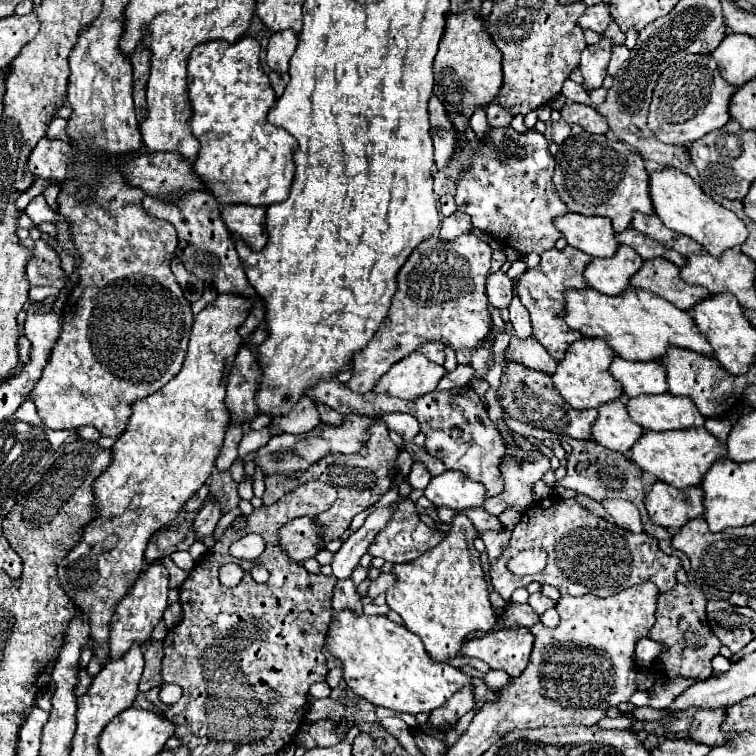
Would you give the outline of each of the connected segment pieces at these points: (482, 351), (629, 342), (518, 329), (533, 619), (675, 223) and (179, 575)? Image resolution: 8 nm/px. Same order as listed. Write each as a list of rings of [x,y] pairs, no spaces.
[[[490,332],[490,336],[482,342],[482,346],[478,346],[472,354],[472,368],[476,370],[478,376],[484,376],[486,374],[486,362],[490,358],[490,346],[492,346],[492,340],[494,340],[494,332]]]
[[[630,286],[618,296],[606,296],[592,288],[582,288],[582,290],[570,288],[564,294],[566,294],[564,296],[566,298],[566,316],[564,316],[566,324],[572,330],[578,330],[582,336],[602,338],[604,342],[610,344],[614,354],[620,358],[642,360],[642,362],[658,360],[670,344],[712,356],[710,344],[700,334],[690,314],[684,310],[678,310],[676,306],[656,296],[654,292]]]
[[[514,292],[514,298],[512,298],[508,310],[510,310],[510,320],[512,320],[512,326],[514,326],[514,334],[516,334],[518,338],[528,338],[528,336],[532,336],[528,312],[526,312],[526,308],[522,308],[522,302],[520,302],[520,298],[518,298],[516,292]]]
[[[510,604],[502,612],[504,626],[534,626],[540,622],[540,616],[530,608],[530,604]]]
[[[664,166],[662,170],[650,172],[650,198],[654,204],[654,212],[666,228],[700,242],[708,252],[712,252],[712,256],[720,256],[724,250],[736,248],[748,238],[744,222],[734,212],[726,210],[710,196],[706,196],[688,174],[680,172],[674,166]]]
[[[166,558],[166,560],[162,560],[164,562],[164,566],[168,568],[168,572],[170,572],[170,588],[180,588],[182,586],[182,582],[188,578],[188,574],[190,572],[186,572],[186,570],[182,570],[182,568],[178,568],[170,558]]]

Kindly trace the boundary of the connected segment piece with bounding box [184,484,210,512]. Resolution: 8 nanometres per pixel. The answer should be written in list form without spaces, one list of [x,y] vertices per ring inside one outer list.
[[[204,484],[204,486],[184,504],[184,510],[186,510],[186,512],[196,512],[196,510],[200,510],[200,508],[204,506],[204,502],[206,502],[208,492],[210,492],[210,488],[208,488],[208,484]]]

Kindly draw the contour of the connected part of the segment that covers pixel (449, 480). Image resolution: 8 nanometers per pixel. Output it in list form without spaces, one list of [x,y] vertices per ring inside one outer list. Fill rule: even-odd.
[[[446,470],[430,480],[424,496],[434,506],[448,506],[452,510],[484,508],[486,488],[482,482],[468,480],[456,470]]]

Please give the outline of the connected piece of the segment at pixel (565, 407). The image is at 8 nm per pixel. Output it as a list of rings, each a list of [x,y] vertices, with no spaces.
[[[506,360],[504,362],[504,372],[500,378],[500,386],[496,390],[496,400],[504,408],[504,412],[520,422],[538,426],[542,430],[550,430],[556,434],[566,434],[578,440],[588,440],[590,438],[590,428],[598,416],[594,408],[588,410],[576,410],[570,404],[562,400],[558,390],[552,384],[552,376],[546,372],[532,370],[516,360]]]

